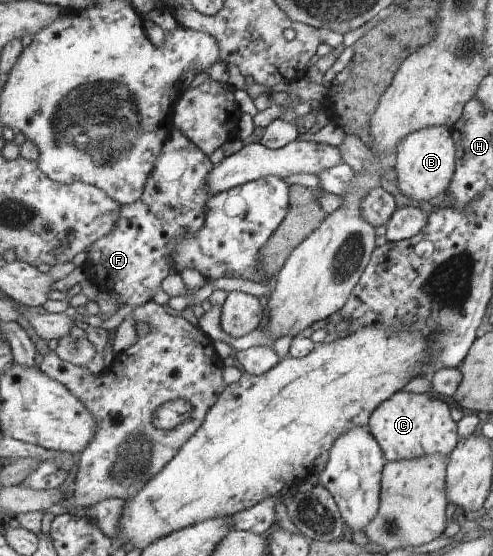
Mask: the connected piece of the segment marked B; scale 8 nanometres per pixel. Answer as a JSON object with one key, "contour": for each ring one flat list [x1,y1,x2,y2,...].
{"contour":[[432,126,418,130,408,136,396,154,397,186,410,200,420,204,438,198,444,194,454,178,456,172,457,146,451,128,446,126]]}

